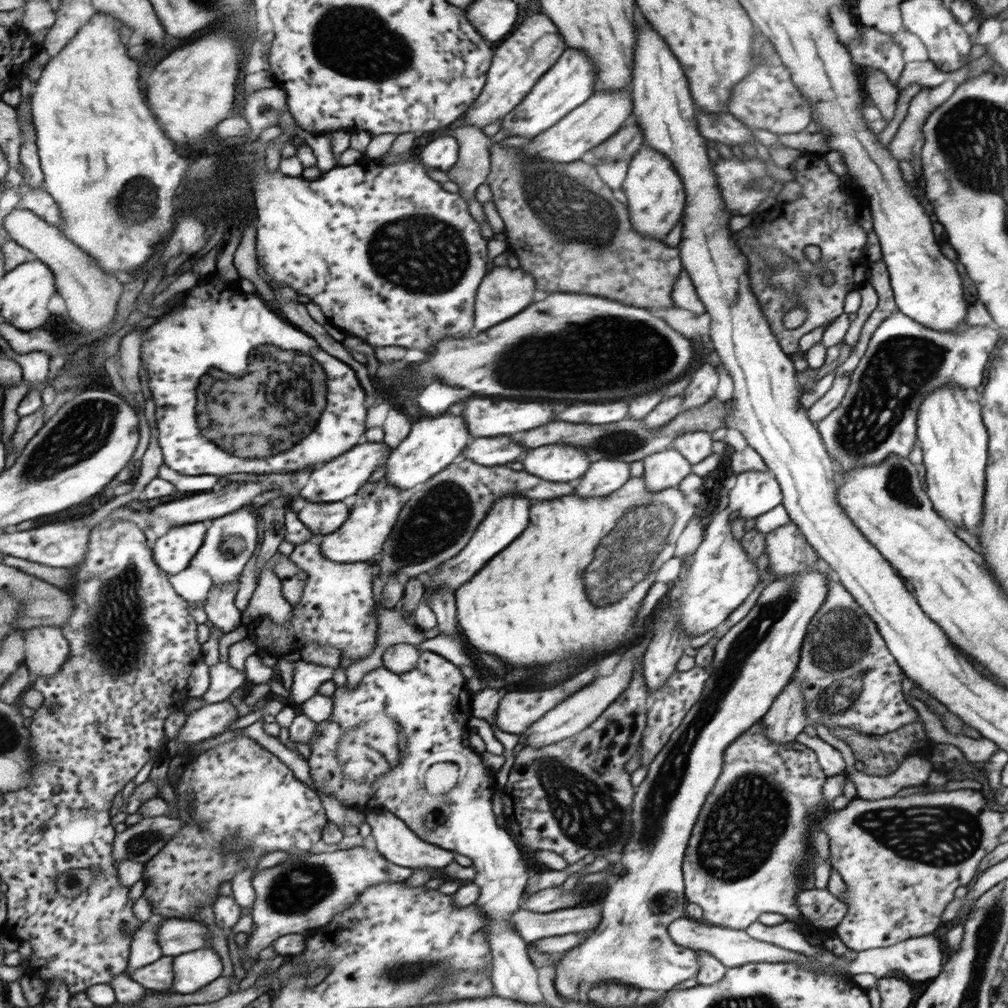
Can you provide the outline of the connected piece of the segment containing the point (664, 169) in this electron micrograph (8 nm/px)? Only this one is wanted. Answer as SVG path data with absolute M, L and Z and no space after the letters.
M647 145L637 150L629 158L626 175L621 185L626 206L630 210L633 228L645 235L645 238L657 238L657 242L661 242L677 222L681 210L684 210L686 196L683 194L683 187L682 178L669 158Z

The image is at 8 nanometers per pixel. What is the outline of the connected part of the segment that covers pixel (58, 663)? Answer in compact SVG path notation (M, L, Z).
M38 626L24 636L28 669L41 677L50 677L63 669L71 654L68 638L58 626Z

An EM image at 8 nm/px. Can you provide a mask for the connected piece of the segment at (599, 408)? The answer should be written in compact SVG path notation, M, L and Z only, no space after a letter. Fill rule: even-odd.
M611 402L611 404L583 404L583 406L567 406L557 412L555 420L572 422L573 424L609 424L627 418L627 404Z

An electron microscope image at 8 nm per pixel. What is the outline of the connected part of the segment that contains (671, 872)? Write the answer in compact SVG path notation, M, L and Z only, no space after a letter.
M807 569L806 571L799 571L795 574L791 573L790 575L778 577L778 579L767 584L763 590L761 590L755 604L753 604L753 607L751 607L744 618L731 626L726 630L723 636L718 638L714 646L714 655L712 656L712 674L710 674L710 677L706 681L701 697L696 701L696 704L688 710L687 716L683 718L680 726L677 726L677 730L671 735L671 738L669 738L663 749L647 766L647 774L645 775L644 780L636 787L636 793L635 796L633 796L632 808L630 810L630 828L632 829L629 831L630 835L628 841L624 844L619 862L611 863L610 870L585 874L578 879L578 883L604 884L605 895L601 900L601 905L599 905L601 917L600 923L580 945L578 944L575 948L563 953L560 962L558 962L553 968L555 972L554 988L556 994L561 999L569 999L573 1000L573 1002L577 1002L577 984L581 981L591 982L591 987L595 983L619 982L624 985L635 986L639 990L669 991L673 988L680 988L681 982L696 976L696 972L698 971L696 951L674 943L668 934L668 925L670 922L683 916L685 896L683 896L683 880L681 880L681 860L683 860L683 850L685 850L685 846L687 846L687 841L691 834L691 826L695 824L695 819L699 816L699 810L701 810L701 805L705 800L705 796L711 792L711 788L713 788L713 784L715 784L719 776L721 765L723 765L723 750L725 750L725 748L727 748L727 746L729 746L739 734L745 733L745 730L751 729L753 725L756 725L757 722L759 722L759 720L762 720L763 714L768 712L767 708L772 706L775 696L778 696L781 692L781 688L784 688L784 686L788 684L788 681L793 678L792 675L796 672L797 666L799 665L800 649L802 648L807 630L809 629L809 624L815 620L817 610L826 600L826 594L828 594L828 580L826 577L829 577L830 575L831 574L827 574L826 576L823 571L818 571L817 569Z

